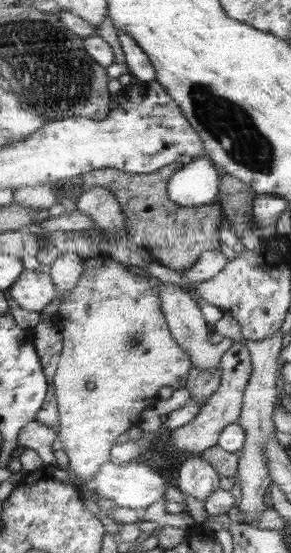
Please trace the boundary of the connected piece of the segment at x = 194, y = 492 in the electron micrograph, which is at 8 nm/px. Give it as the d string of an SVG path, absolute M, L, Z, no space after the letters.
M190 455L181 459L177 471L176 487L182 495L205 501L219 488L218 473L205 461L202 455Z

